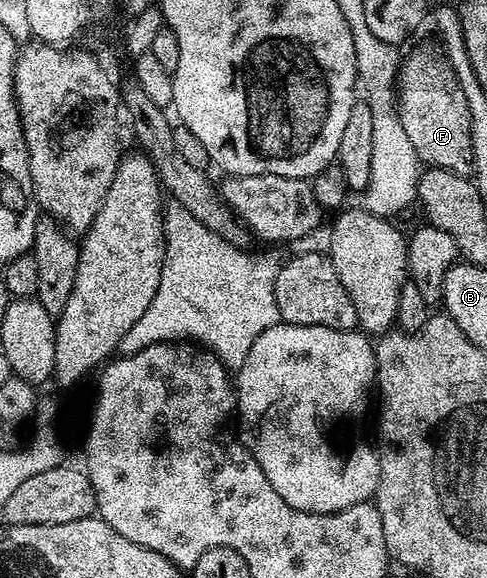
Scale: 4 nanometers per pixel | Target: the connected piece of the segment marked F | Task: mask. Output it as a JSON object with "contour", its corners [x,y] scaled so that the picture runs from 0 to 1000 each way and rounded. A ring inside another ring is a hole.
{"contour":[[[864,80],[844,88],[840,100],[821,102],[811,137],[811,196],[823,208],[828,228],[836,228],[836,242],[844,242],[858,275],[875,289],[899,294],[922,294],[922,284],[947,280],[959,253],[955,201],[943,197],[934,170],[918,156],[924,126],[926,135],[938,135],[912,99],[895,100],[877,81]]]}

